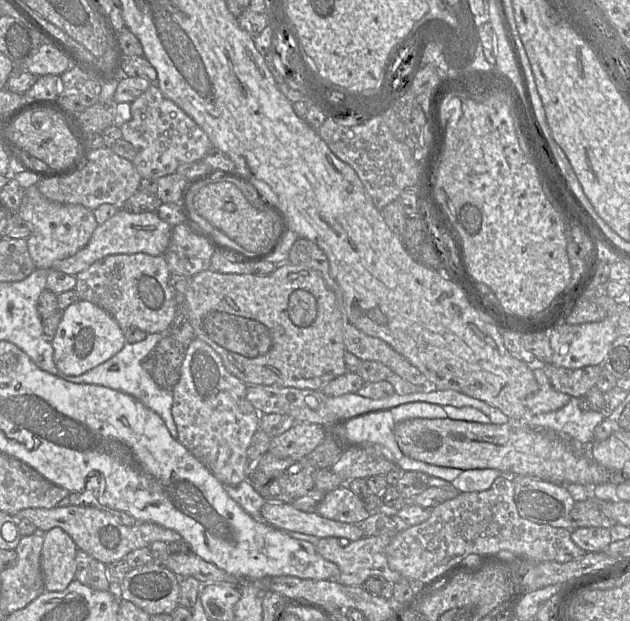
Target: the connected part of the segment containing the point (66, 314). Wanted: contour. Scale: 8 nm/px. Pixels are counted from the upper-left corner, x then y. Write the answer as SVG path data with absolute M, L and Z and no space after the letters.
M78 300L62 311L62 319L52 340L54 362L59 371L79 376L116 355L125 345L123 329L104 309L85 300Z

